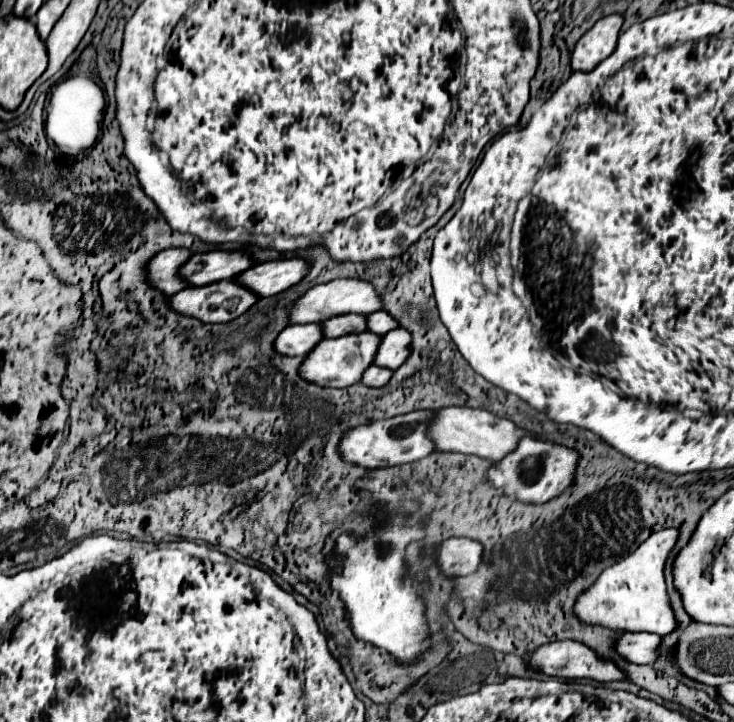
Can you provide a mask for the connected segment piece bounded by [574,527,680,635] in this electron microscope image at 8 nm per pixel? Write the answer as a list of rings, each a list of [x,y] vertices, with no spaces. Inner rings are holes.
[[[670,527],[652,533],[634,553],[620,563],[608,567],[598,581],[578,597],[574,613],[580,621],[590,625],[604,625],[610,629],[648,631],[658,635],[670,635],[678,629],[676,613],[672,611],[668,587],[664,579],[664,565],[680,537],[680,531]]]

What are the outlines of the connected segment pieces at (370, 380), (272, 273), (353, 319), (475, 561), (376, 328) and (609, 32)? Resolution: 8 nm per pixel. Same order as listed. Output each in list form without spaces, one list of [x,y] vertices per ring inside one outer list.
[[[370,365],[370,369],[366,369],[362,381],[364,381],[364,385],[370,385],[370,387],[384,387],[384,385],[390,383],[392,375],[394,373],[390,369],[382,369],[378,365]]]
[[[292,257],[254,265],[246,273],[240,273],[236,281],[242,283],[244,287],[250,287],[260,297],[272,297],[286,291],[292,285],[298,285],[308,271],[310,271],[308,259]]]
[[[340,315],[324,321],[324,337],[342,337],[346,333],[362,333],[366,329],[366,315]]]
[[[448,539],[438,547],[438,565],[444,575],[470,575],[484,563],[482,543],[472,539]]]
[[[378,311],[378,313],[368,315],[368,331],[382,335],[382,333],[388,333],[390,329],[400,329],[400,323],[394,321],[394,317],[390,317],[390,313]]]
[[[608,15],[602,17],[590,31],[586,31],[572,53],[572,69],[590,71],[600,61],[610,57],[610,53],[614,53],[618,45],[622,23],[624,23],[622,15]]]

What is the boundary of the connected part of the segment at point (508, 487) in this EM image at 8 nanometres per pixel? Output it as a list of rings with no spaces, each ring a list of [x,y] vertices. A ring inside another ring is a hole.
[[[524,437],[518,443],[518,449],[510,455],[506,455],[500,463],[494,463],[488,481],[494,487],[500,487],[506,495],[516,495],[520,501],[528,503],[546,503],[558,493],[562,493],[568,485],[572,485],[572,475],[576,469],[578,453],[572,449],[566,449],[558,443],[550,441],[536,441],[530,437]]]

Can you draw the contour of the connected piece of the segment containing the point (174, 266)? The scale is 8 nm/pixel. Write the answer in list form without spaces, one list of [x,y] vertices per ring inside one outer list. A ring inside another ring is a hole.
[[[166,249],[160,251],[150,263],[148,263],[148,281],[160,289],[166,295],[174,295],[190,285],[178,277],[178,265],[184,265],[194,253],[190,249]]]

